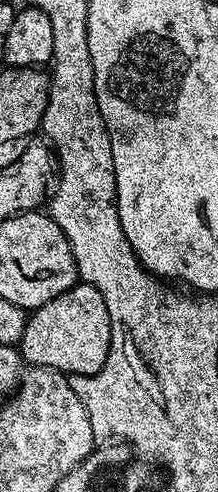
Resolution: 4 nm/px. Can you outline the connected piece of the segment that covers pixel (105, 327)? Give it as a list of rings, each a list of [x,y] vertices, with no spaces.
[[[77,282],[28,315],[19,343],[20,355],[24,363],[32,367],[57,369],[64,374],[87,378],[83,376],[100,375],[106,369],[111,336],[111,315],[105,298],[92,284]]]

